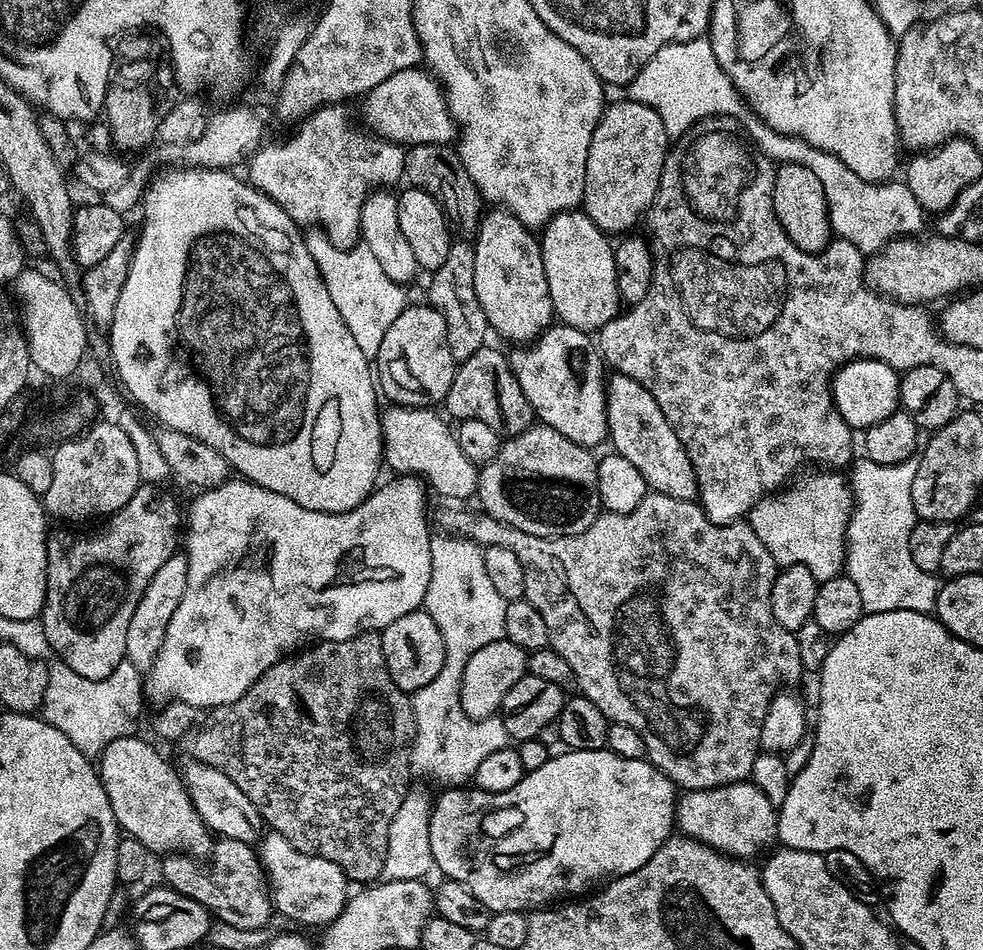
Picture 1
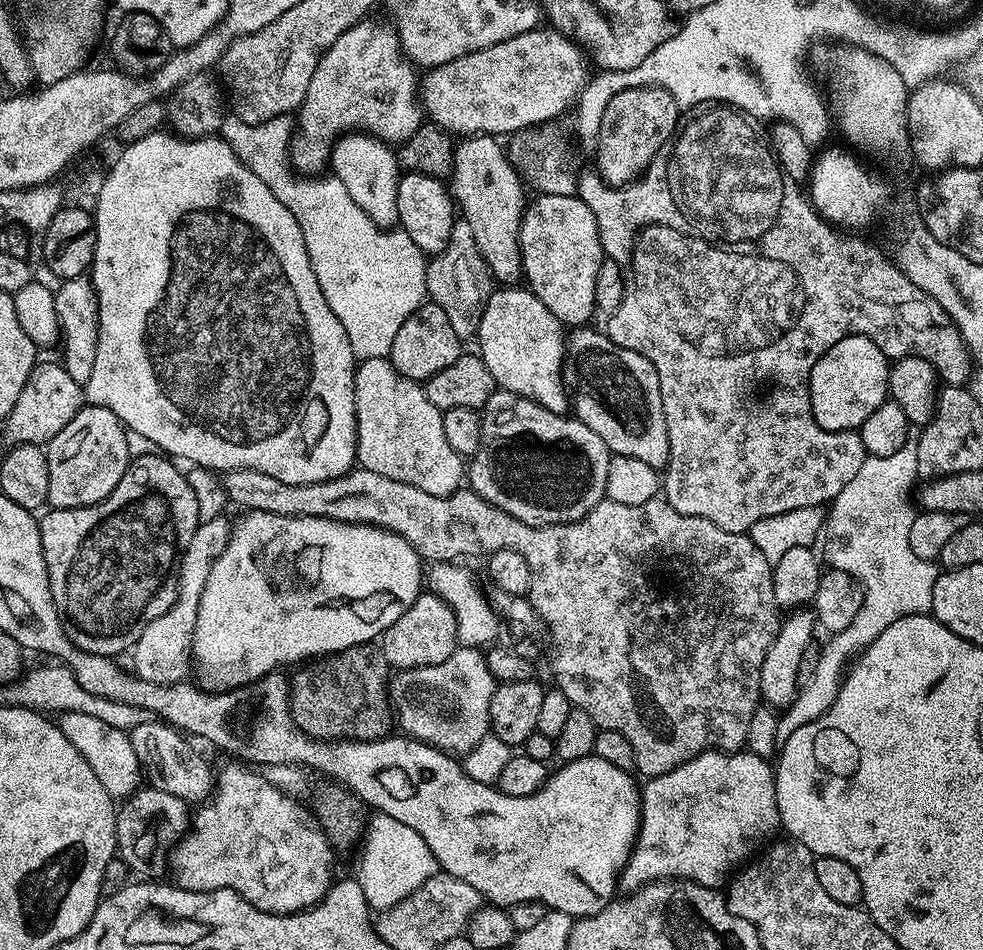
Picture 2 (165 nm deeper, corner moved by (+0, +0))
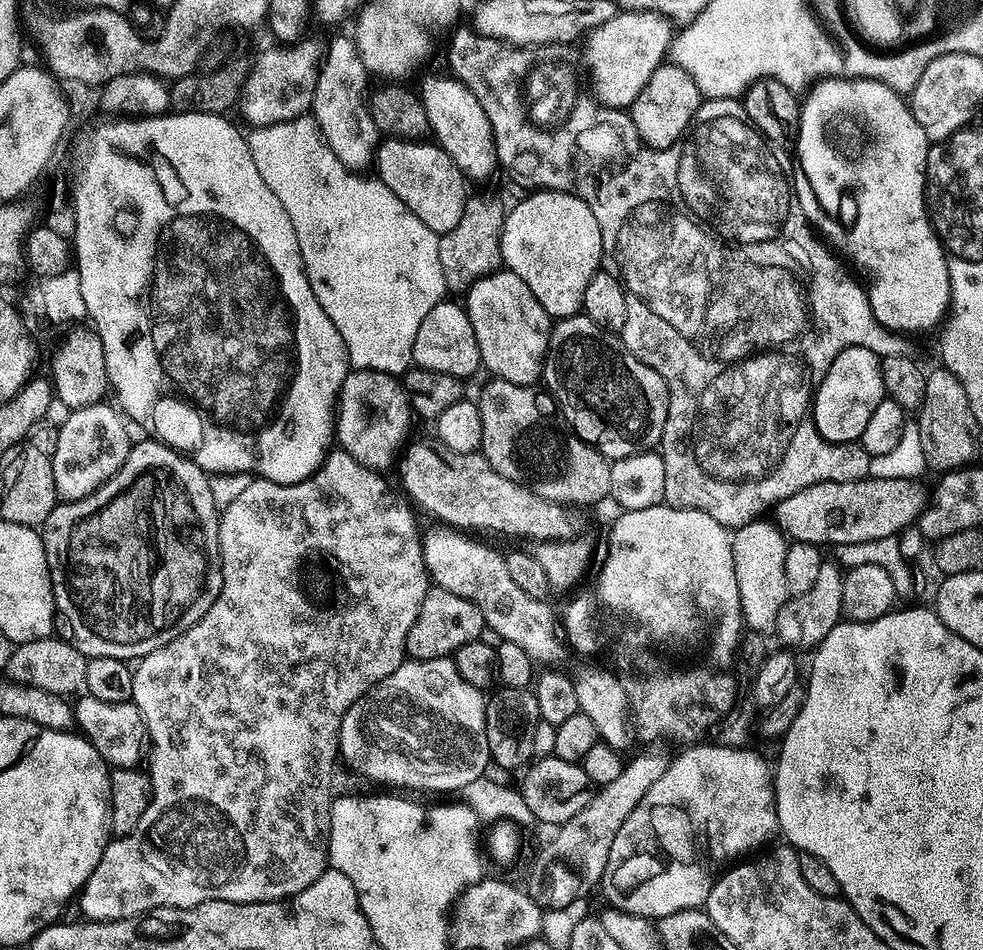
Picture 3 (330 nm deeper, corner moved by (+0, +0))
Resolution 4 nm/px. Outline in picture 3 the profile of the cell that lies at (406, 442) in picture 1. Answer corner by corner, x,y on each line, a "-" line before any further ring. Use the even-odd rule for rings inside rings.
371,368
351,369
340,387
334,438
355,461
382,472
397,461
409,439
410,420
413,418
408,394
397,377

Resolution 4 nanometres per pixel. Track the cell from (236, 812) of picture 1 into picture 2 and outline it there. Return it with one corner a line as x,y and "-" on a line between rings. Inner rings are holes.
145,718
140,724
135,724
133,728
130,730
130,737
132,739
132,745
134,746
134,754
138,754
138,762
140,763
140,767
142,769
143,775
146,777
147,783
151,785
153,788
157,788
158,790
162,790
166,794
174,794
178,799
183,800
185,802
191,802
191,800
200,800
196,802
204,802
209,799
213,795
214,792
214,768
212,772
212,768
207,764
206,761
203,760
202,757
199,756
198,753
192,749
193,741
189,739
187,735
183,731
177,730
172,727
170,724
165,724
163,720
159,718

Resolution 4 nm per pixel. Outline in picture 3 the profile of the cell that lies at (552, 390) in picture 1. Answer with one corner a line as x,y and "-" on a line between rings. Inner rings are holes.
497,270
472,284
466,293
466,307
470,326
474,326
474,338
478,338
481,365
485,369
489,368
493,377
506,382
535,385
535,380
537,383
541,379
544,370
544,355
548,353
548,336
552,332
554,320
546,314
546,310
542,310
538,298
530,294
530,286
526,286
518,274

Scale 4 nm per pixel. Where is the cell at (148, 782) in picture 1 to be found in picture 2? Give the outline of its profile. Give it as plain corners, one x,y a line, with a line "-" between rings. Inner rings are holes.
59,713
58,723
62,734
74,742
74,750
90,762
90,770
94,770
98,782
102,782
106,794
113,798
132,795
142,784
142,769
138,762
138,754
134,754
134,746
129,733
122,728
115,728
98,718
90,718
90,714

